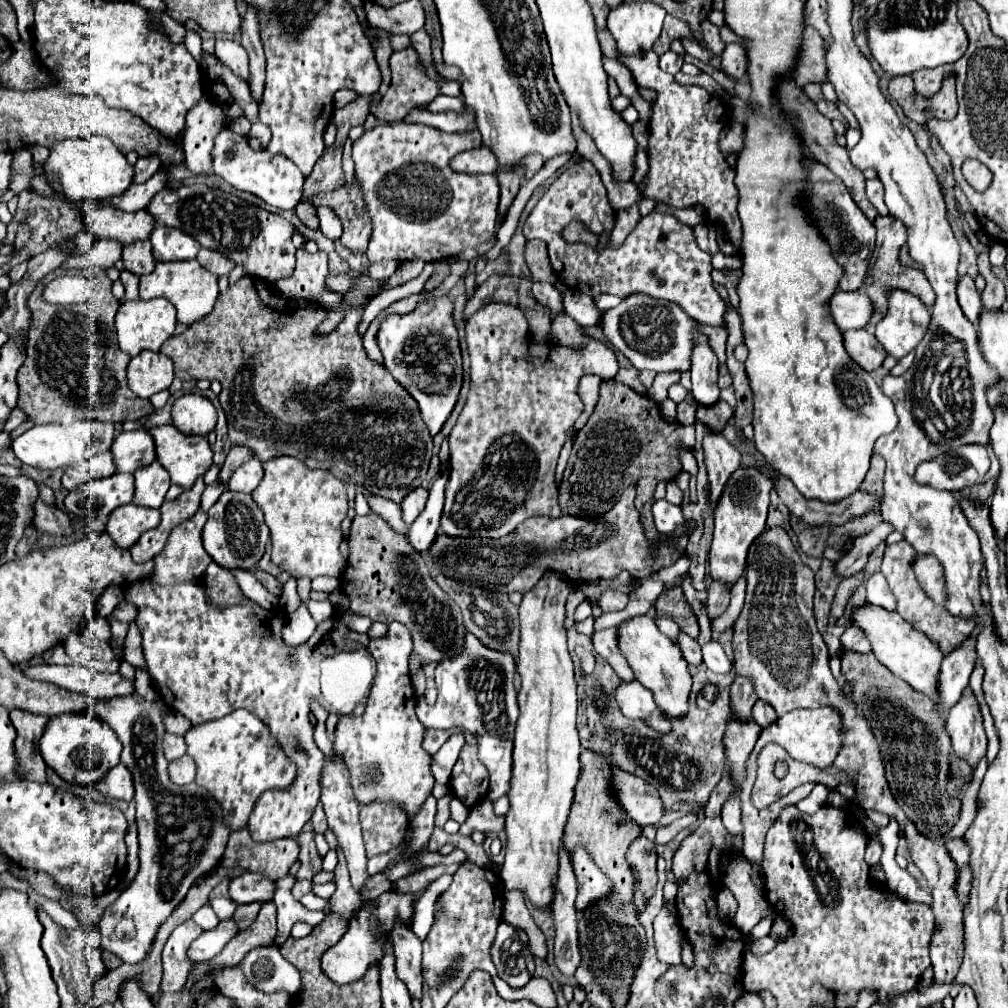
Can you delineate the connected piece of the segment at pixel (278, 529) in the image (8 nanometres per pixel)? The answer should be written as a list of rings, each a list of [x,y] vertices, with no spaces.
[[[276,457],[264,463],[264,479],[252,491],[252,499],[264,513],[272,537],[272,563],[292,577],[340,577],[346,559],[340,553],[344,541],[340,523],[348,511],[346,487],[332,473],[308,469],[296,457]]]

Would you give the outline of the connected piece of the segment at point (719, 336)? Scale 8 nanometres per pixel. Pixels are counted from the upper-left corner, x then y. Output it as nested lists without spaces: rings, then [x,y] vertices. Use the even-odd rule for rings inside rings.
[[[700,325],[700,329],[704,329],[704,333],[708,333],[708,339],[712,341],[712,349],[718,355],[720,363],[726,363],[726,337],[728,337],[728,329],[712,329],[710,325]]]

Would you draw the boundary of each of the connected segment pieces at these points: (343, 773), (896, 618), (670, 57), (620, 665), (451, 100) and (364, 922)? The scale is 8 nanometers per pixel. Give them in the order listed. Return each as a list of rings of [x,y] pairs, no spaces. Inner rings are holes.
[[[336,757],[334,761],[326,761],[326,765],[324,765],[324,781],[322,781],[320,801],[324,805],[328,827],[338,837],[338,845],[344,851],[348,871],[350,871],[350,879],[352,879],[352,887],[358,893],[362,893],[366,889],[366,881],[370,879],[370,875],[366,871],[368,859],[366,859],[366,853],[364,853],[364,841],[362,841],[362,831],[360,831],[360,823],[358,823],[360,805],[352,797],[352,787],[348,787],[348,771],[346,771],[346,765],[340,761],[340,757]]]
[[[870,603],[852,609],[852,623],[860,625],[860,629],[866,633],[872,645],[872,653],[882,665],[886,665],[900,679],[908,681],[908,685],[916,687],[916,691],[936,701],[936,673],[940,671],[942,661],[942,653],[940,649],[936,649],[936,643],[932,643],[924,633],[914,631],[914,627],[904,621],[896,611],[888,611]]]
[[[668,51],[660,57],[660,69],[664,69],[666,73],[676,75],[682,69],[682,65],[684,65],[684,59],[680,55],[676,55],[674,51]]]
[[[614,627],[594,633],[592,643],[594,643],[596,653],[600,653],[614,667],[614,671],[618,673],[620,679],[634,679],[632,669],[628,667],[628,663],[624,661],[622,653],[620,653],[620,649],[616,645],[616,629]]]
[[[438,95],[430,105],[428,109],[434,113],[444,113],[444,111],[456,111],[456,113],[462,113],[464,111],[464,103],[460,101],[460,97],[448,97],[448,95]]]
[[[356,913],[342,939],[322,955],[322,971],[336,983],[346,985],[360,979],[368,965],[380,961],[380,945],[376,943],[368,917]]]

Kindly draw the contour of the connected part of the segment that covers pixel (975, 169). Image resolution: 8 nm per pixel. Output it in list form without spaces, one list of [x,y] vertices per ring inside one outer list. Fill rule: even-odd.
[[[976,159],[965,160],[961,170],[967,182],[978,192],[984,192],[992,181],[992,173],[988,171],[988,167],[984,167]]]

